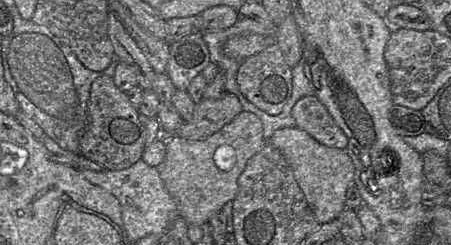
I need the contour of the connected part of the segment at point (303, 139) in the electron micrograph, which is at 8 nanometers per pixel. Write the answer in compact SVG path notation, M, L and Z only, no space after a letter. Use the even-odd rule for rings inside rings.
M297 127L278 129L268 141L279 149L291 166L316 220L323 224L337 219L346 208L346 192L354 183L355 176L353 161L346 150L322 145L309 133Z

